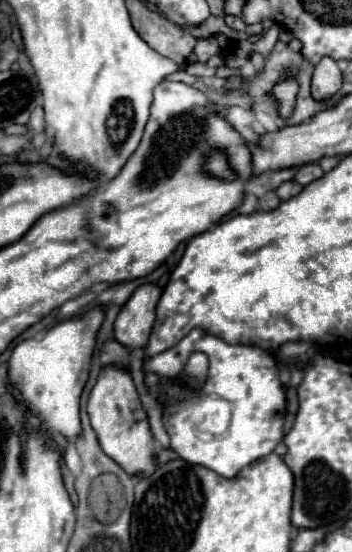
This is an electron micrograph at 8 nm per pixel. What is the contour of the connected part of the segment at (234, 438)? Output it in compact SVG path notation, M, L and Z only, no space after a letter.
M192 329L176 347L158 353L150 359L144 359L144 371L154 371L162 381L180 381L184 373L184 363L192 351L202 351L210 359L210 371L206 377L206 383L200 387L200 391L184 401L184 403L170 403L164 401L164 415L166 415L166 431L170 435L170 447L184 459L196 465L202 465L206 469L216 471L218 475L232 479L242 467L250 465L252 461L268 455L274 451L274 447L284 439L282 425L286 415L286 393L278 377L278 363L270 353L260 353L264 349L260 347L248 347L248 345L228 345L226 341L208 335L202 329Z

